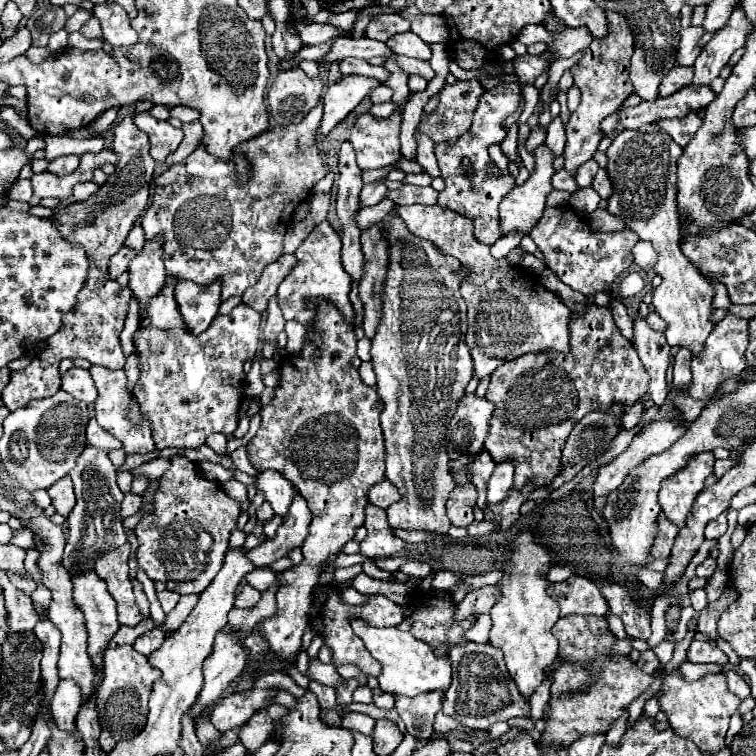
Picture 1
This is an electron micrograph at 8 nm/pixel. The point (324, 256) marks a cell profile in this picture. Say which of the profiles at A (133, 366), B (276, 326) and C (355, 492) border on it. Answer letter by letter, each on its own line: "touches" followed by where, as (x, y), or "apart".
A: apart
B: touches (280, 308)
C: touches (333, 304)

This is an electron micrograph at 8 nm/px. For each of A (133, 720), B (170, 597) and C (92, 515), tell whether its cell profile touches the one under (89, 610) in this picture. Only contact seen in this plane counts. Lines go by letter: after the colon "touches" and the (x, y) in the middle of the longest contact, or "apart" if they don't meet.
A: touches (102, 668)
B: apart
C: touches (81, 571)

